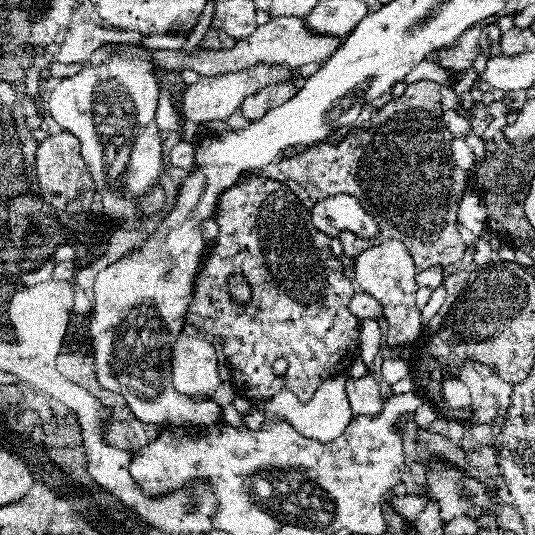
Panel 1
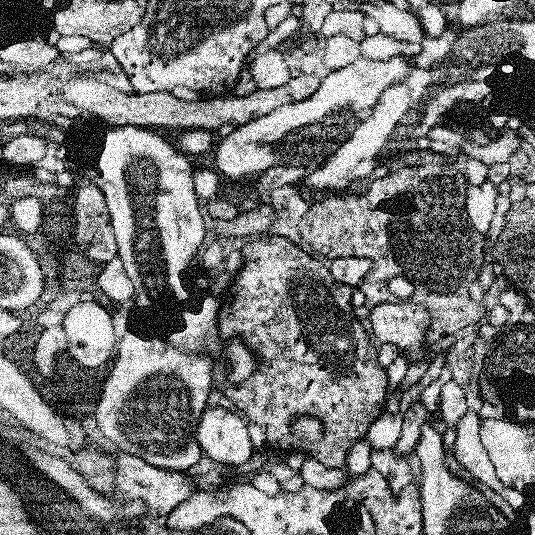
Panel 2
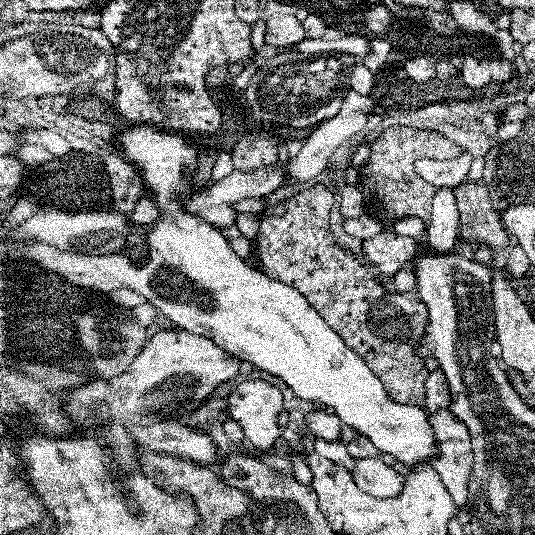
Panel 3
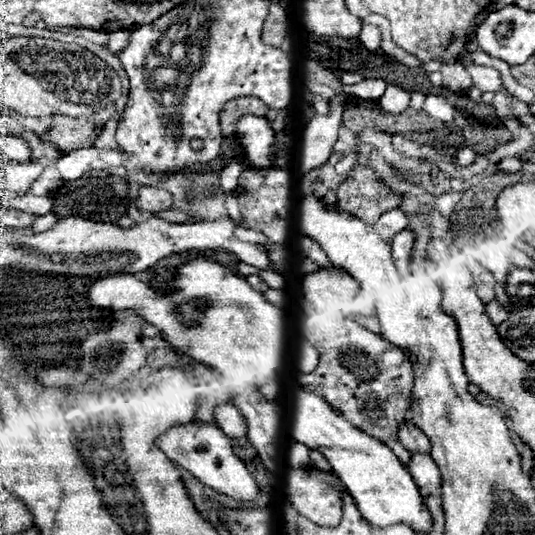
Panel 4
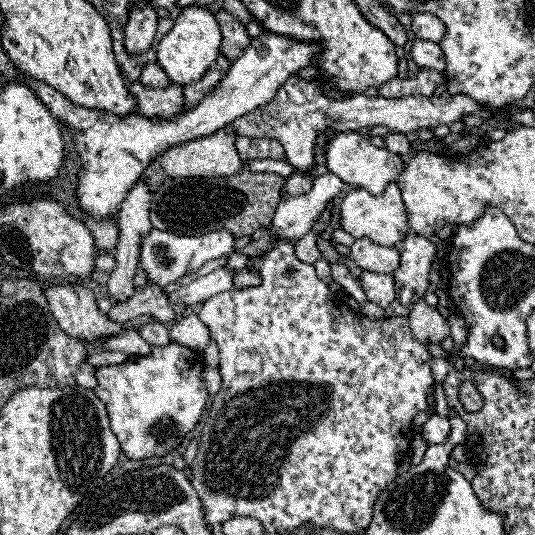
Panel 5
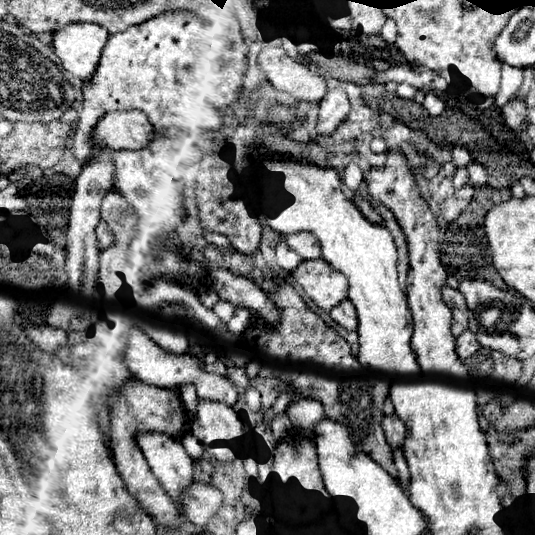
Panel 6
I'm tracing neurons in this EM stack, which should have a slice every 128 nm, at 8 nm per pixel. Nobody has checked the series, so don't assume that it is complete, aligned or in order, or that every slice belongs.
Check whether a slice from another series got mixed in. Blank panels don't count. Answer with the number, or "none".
5

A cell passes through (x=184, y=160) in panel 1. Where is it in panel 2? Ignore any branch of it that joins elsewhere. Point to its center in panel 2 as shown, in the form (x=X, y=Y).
(x=220, y=210)

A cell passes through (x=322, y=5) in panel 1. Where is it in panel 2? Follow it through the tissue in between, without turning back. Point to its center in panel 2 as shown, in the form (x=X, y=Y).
(x=302, y=134)

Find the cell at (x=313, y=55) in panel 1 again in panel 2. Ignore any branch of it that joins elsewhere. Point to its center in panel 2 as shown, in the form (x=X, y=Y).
(x=114, y=108)

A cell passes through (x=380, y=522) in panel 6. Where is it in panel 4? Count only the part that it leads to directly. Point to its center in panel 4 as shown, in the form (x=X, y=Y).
(x=213, y=315)

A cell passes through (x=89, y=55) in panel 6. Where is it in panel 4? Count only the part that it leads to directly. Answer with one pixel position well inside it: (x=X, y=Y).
(x=117, y=41)

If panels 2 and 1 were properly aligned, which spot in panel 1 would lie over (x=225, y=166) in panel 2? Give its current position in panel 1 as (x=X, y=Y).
(x=197, y=112)

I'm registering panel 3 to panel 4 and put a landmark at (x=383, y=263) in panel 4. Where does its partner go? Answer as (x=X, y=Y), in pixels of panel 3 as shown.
(x=422, y=219)

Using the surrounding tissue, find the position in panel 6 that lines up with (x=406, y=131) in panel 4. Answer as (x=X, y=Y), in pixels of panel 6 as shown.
(x=415, y=136)

